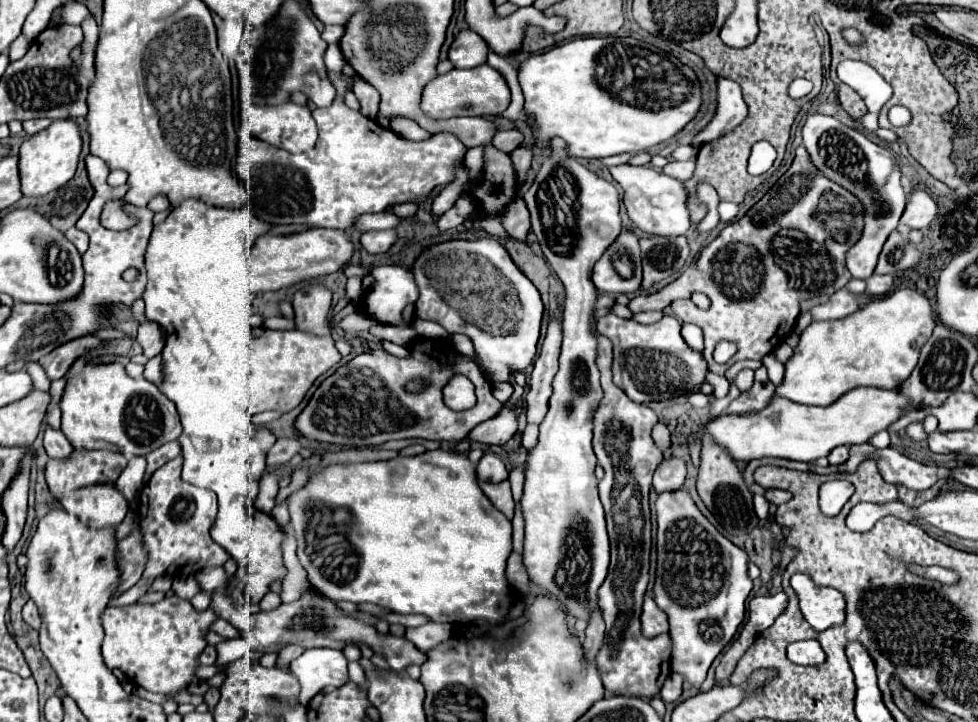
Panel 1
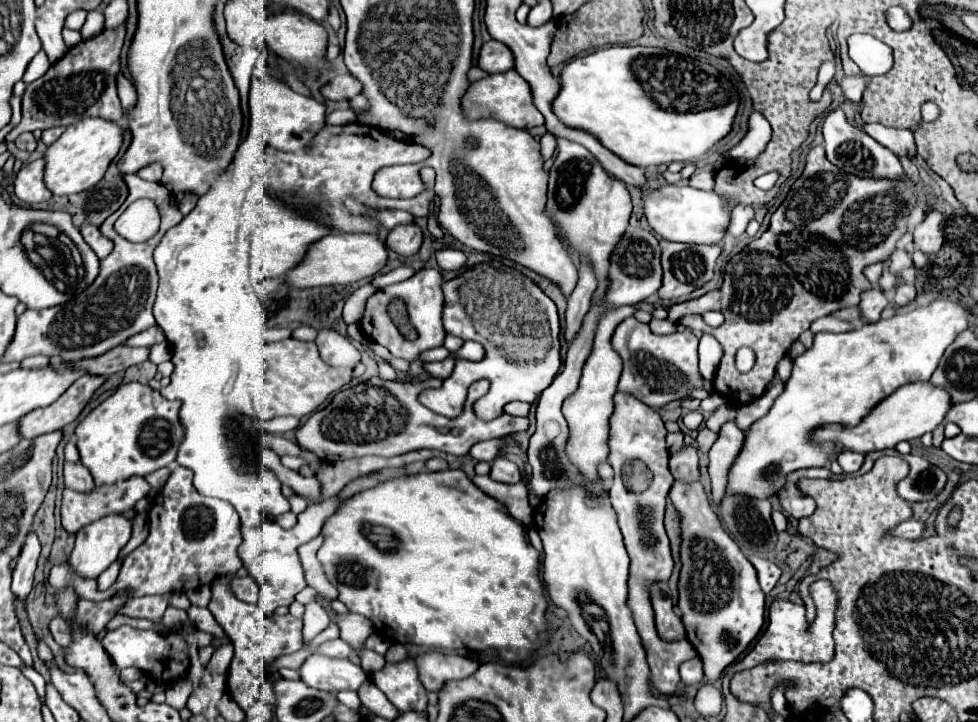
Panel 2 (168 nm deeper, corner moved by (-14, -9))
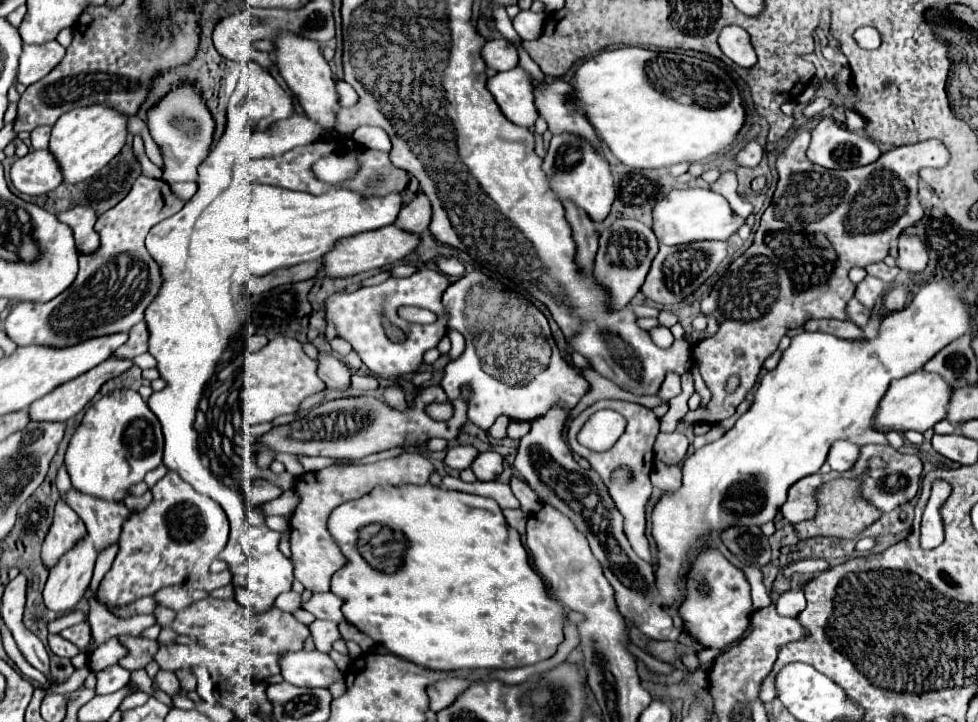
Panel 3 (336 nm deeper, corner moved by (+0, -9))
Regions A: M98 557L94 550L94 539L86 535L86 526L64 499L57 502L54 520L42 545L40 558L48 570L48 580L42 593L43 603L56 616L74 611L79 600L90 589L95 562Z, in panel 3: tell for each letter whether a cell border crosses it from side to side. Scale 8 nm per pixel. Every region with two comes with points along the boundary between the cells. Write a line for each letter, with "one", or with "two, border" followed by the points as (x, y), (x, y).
A: two, border (86, 535), (67, 552), (48, 571)

